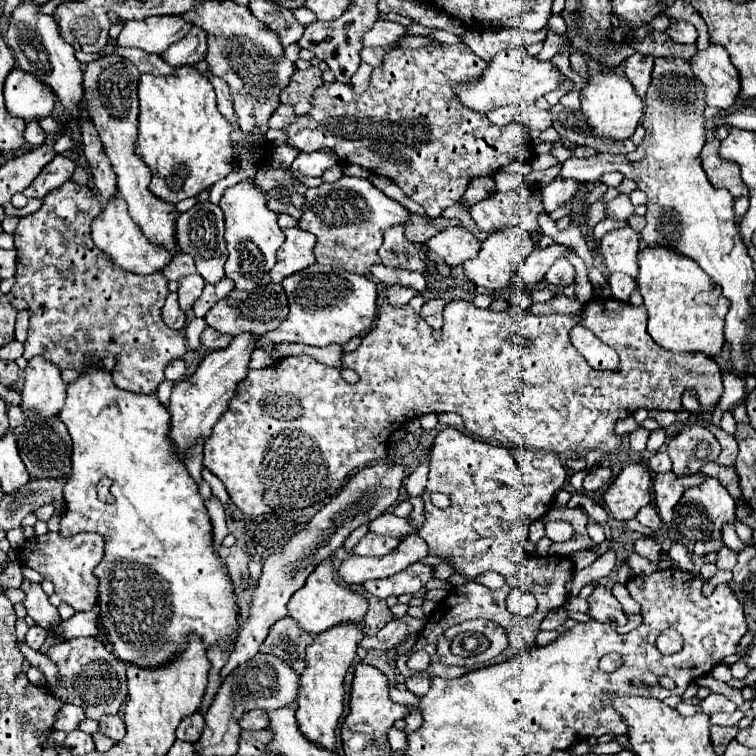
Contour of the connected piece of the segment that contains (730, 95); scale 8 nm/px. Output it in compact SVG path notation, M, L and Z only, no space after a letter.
M710 44L706 50L698 50L690 60L690 68L704 84L708 106L726 110L736 102L740 92L740 76L722 46Z

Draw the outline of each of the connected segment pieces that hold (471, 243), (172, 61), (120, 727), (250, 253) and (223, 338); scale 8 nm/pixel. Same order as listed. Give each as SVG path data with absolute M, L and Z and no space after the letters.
M462 226L456 228L446 228L440 234L436 234L434 238L430 238L426 242L426 258L438 266L440 262L456 268L462 266L466 260L476 258L476 254L480 252L480 242Z
M192 26L192 30L176 44L172 44L160 58L174 68L182 68L184 64L196 64L204 60L206 52L206 36L202 28Z
M118 712L118 714L106 714L106 716L102 716L102 720L100 720L100 732L102 734L106 734L106 736L110 736L112 740L122 740L124 738L124 734L126 734L126 724L124 724L124 718L122 718L122 714Z
M254 180L238 182L232 188L226 188L220 198L220 208L226 218L226 244L228 244L228 262L226 276L234 280L240 290L254 290L256 286L270 284L268 270L276 262L276 250L284 242L284 234L276 224L278 214L266 206L268 194L264 194Z
M207 327L206 330L202 332L202 336L200 336L200 342L211 350L224 349L228 347L232 340L233 336L214 332L210 327Z

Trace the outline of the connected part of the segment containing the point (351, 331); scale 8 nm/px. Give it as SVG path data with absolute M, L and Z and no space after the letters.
M312 264L302 272L296 272L282 280L282 288L288 296L288 316L274 332L268 332L256 340L256 348L276 342L302 342L312 346L328 346L332 342L344 344L354 336L360 336L372 326L376 316L376 284L358 274L350 274L344 268L332 268Z

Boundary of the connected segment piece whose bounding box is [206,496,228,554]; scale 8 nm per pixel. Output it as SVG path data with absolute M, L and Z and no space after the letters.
M210 496L210 498L206 500L206 510L208 510L210 520L212 520L212 526L214 526L214 550L220 554L220 550L222 550L222 540L228 536L224 504L222 504L216 496Z

